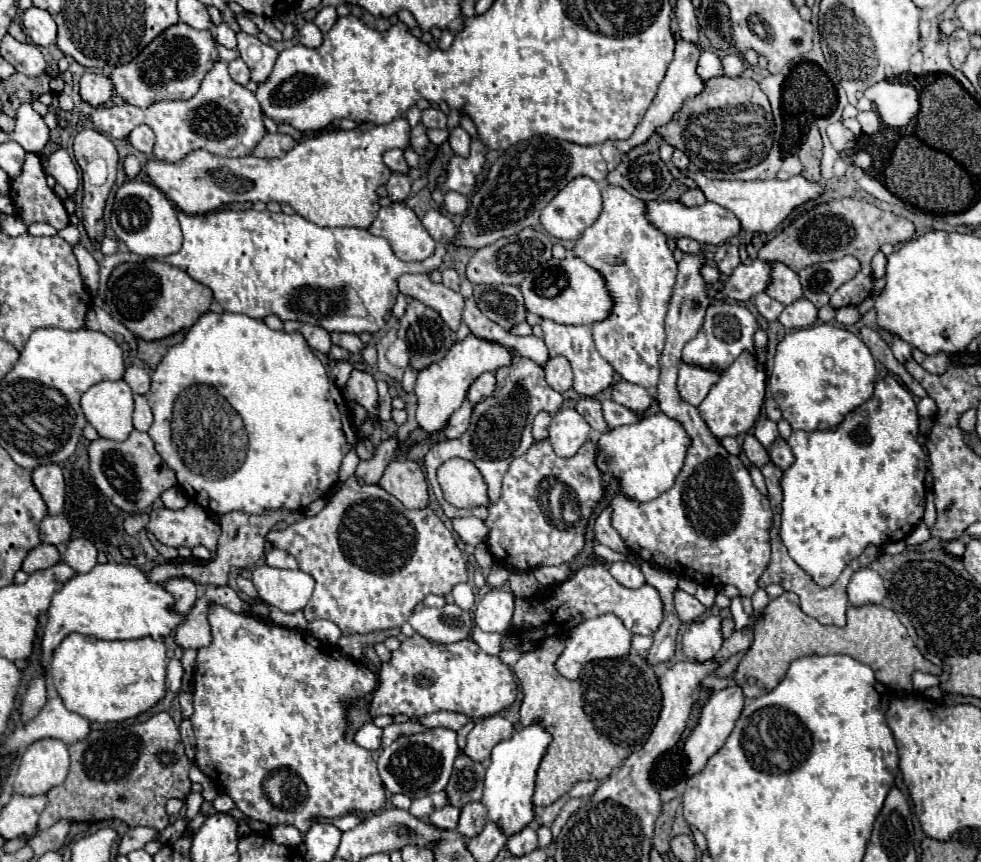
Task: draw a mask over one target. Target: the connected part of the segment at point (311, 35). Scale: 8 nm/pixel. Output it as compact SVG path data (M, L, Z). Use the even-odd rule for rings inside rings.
M314 22L304 24L298 30L298 42L302 46L308 46L308 48L318 48L322 44L322 32L320 32L320 28Z

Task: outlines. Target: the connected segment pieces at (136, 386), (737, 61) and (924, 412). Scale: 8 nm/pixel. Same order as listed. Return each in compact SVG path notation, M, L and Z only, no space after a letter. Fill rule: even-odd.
M130 366L124 374L124 382L132 388L134 394L146 394L150 388L150 374L146 368Z
M726 54L726 56L722 58L722 70L724 70L726 76L740 76L744 68L746 68L746 66L744 66L742 58L736 56L736 54Z
M930 396L918 400L918 412L920 412L920 416L934 416L936 414L936 402Z

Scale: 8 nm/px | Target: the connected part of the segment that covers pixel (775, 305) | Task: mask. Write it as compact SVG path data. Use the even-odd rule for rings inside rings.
M760 292L754 296L754 304L758 308L758 312L766 318L766 320L776 320L780 316L780 312L784 310L784 306L780 302L776 302L774 298L770 298L766 292Z

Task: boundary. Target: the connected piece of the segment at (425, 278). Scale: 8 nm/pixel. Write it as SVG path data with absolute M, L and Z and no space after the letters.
M404 274L398 280L400 292L420 300L424 306L436 310L442 320L456 332L462 322L464 298L444 284L436 284L428 274Z

